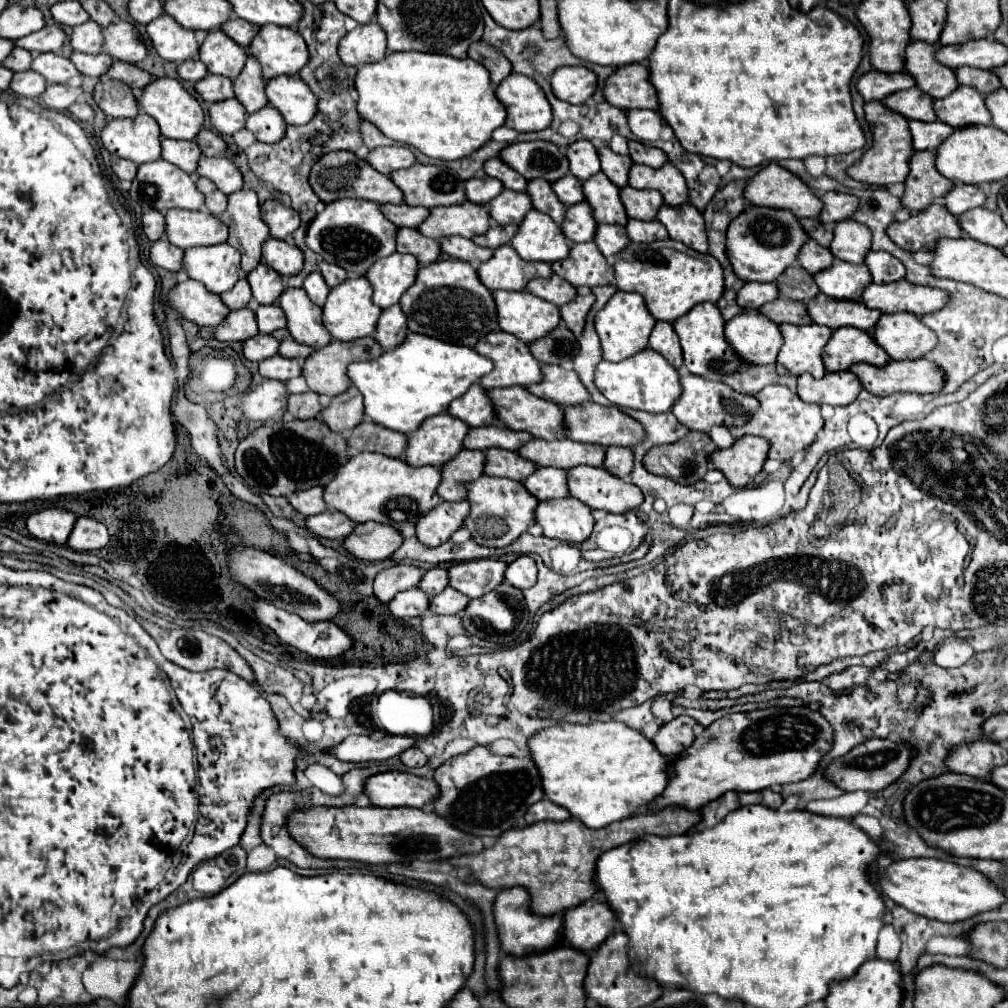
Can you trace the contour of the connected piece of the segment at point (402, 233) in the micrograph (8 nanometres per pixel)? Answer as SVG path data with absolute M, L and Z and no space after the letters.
M399 228L397 230L397 252L401 254L411 254L417 258L419 266L425 266L425 264L431 264L439 258L441 250L437 248L437 240L433 238L425 238L421 236L417 230L411 230L411 228Z

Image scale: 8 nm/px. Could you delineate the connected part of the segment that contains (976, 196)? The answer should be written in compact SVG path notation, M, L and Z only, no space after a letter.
M955 184L945 196L943 196L943 206L953 214L959 216L961 212L967 212L971 208L983 206L985 202L985 192L981 192L977 186L967 186L967 184Z

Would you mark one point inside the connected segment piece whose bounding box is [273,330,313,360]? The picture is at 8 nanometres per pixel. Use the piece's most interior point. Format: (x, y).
(288, 348)

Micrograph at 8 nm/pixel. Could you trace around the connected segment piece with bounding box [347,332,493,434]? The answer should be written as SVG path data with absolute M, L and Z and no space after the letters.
M409 332L397 348L383 352L383 356L379 356L375 360L349 364L347 376L349 376L351 384L363 394L365 418L369 418L377 426L383 426L383 428L389 428L389 430L395 430L401 434L411 434L413 430L417 430L417 426L425 418L447 412L447 406L451 400L463 396L469 390L469 386L473 386L481 376L485 376L491 370L493 370L493 362L479 356L477 352L473 352L473 348L457 346L457 344L445 344L437 338Z

